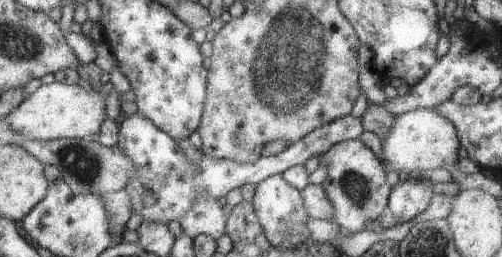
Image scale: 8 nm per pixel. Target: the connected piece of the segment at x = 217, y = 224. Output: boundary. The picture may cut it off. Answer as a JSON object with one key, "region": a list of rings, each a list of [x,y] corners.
{"region":[[[198,198],[192,207],[178,219],[183,233],[194,239],[197,235],[206,234],[215,240],[225,233],[227,216],[222,210],[218,198]]]}

